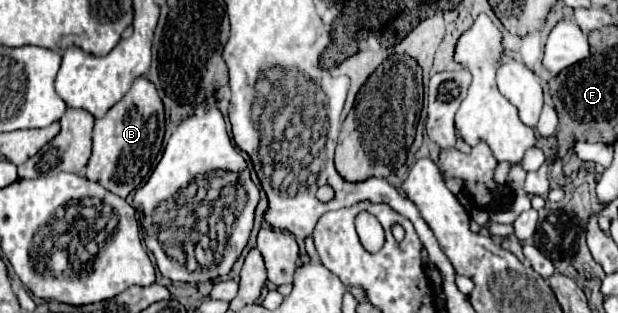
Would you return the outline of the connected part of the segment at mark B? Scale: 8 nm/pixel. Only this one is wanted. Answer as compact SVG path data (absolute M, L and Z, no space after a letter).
M144 75L136 77L130 91L100 119L96 119L92 135L92 157L86 165L86 177L100 183L118 197L128 197L152 171L162 149L164 137L164 105L152 81Z

